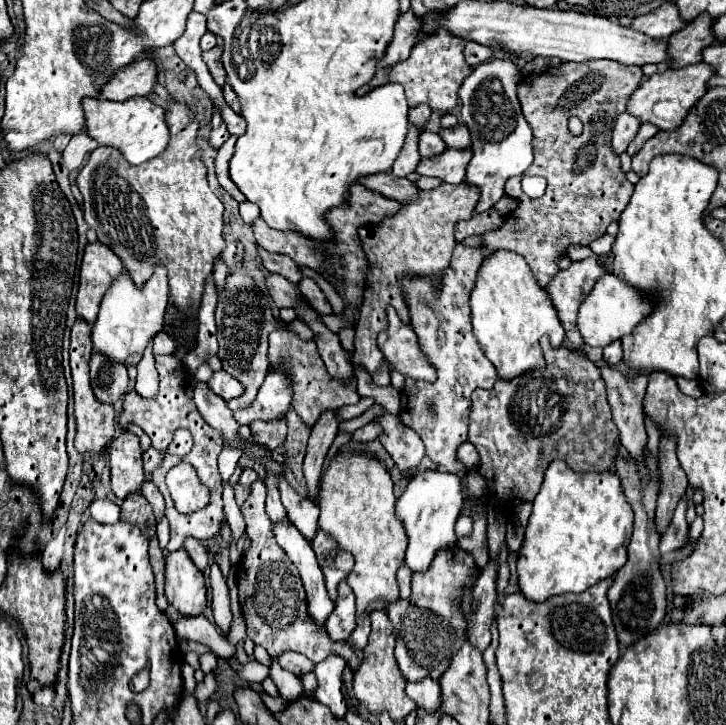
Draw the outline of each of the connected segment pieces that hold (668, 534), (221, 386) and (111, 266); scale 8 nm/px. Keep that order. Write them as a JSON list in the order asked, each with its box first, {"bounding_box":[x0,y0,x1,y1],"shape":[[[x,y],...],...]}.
[{"bounding_box":[660,498,690,554],"shape":[[[686,498],[678,504],[670,528],[660,538],[660,554],[668,554],[670,550],[682,548],[690,542],[688,538],[688,522],[686,522]]]},{"bounding_box":[208,370,242,400],"shape":[[[224,370],[214,372],[214,376],[208,380],[208,386],[210,386],[218,396],[222,396],[222,398],[226,398],[226,400],[232,400],[232,398],[242,396],[242,384],[240,384],[236,378],[232,378],[230,374],[226,374]]]},{"bounding_box":[76,242,124,324],"shape":[[[102,242],[88,244],[84,248],[76,300],[76,312],[80,318],[84,318],[88,324],[96,322],[98,308],[106,290],[122,272],[124,266],[120,258]]]}]

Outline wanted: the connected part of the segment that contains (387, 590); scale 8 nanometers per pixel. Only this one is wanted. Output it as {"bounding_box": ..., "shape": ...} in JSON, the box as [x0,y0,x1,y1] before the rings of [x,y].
{"bounding_box":[318,454,408,618],"shape":[[[364,454],[332,458],[322,478],[318,526],[336,540],[340,550],[352,552],[356,558],[356,566],[346,582],[356,594],[358,618],[366,616],[372,602],[384,602],[384,606],[390,606],[400,598],[396,572],[404,564],[408,540],[402,520],[396,516],[394,502],[394,482],[378,460]]]}

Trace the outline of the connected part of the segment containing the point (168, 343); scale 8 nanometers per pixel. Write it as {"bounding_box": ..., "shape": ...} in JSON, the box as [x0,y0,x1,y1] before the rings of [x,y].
{"bounding_box":[153,332,176,355],"shape":[[[159,332],[153,338],[153,355],[172,354],[176,349],[173,339],[165,332]]]}

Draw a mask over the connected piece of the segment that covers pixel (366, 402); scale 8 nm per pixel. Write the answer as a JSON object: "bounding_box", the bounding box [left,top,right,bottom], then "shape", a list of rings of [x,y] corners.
{"bounding_box":[336,397,375,422],"shape":[[[362,397],[359,403],[355,405],[342,406],[342,408],[336,412],[336,420],[338,420],[338,422],[344,422],[344,420],[352,420],[352,418],[360,416],[374,403],[375,401],[372,398]]]}

